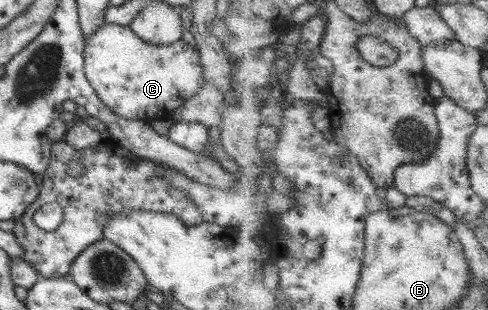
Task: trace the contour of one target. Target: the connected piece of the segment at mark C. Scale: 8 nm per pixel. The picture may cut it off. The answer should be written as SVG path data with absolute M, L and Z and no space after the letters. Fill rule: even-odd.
M105 24L86 34L83 50L83 73L93 87L97 98L113 114L129 120L153 121L171 118L172 112L181 106L203 84L202 67L198 52L181 38L166 45L149 44L128 26Z

